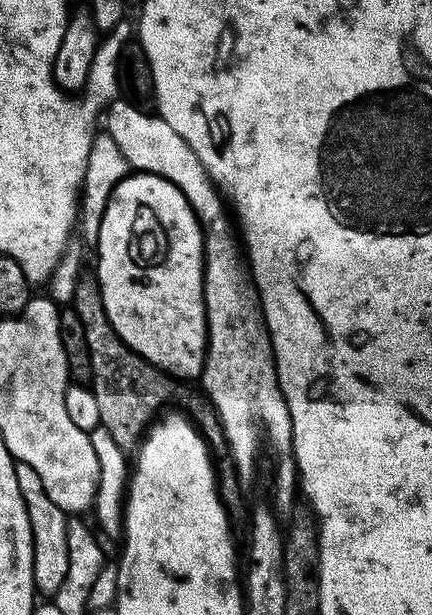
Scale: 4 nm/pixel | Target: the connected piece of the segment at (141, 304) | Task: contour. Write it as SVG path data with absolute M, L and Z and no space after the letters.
M133 168L123 171L110 192L108 211L96 241L103 305L112 326L152 363L177 377L202 381L208 372L208 351L213 342L211 307L207 299L208 248L204 225L184 190L157 171Z

